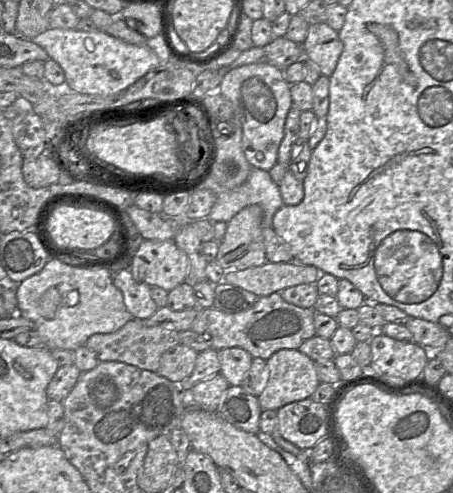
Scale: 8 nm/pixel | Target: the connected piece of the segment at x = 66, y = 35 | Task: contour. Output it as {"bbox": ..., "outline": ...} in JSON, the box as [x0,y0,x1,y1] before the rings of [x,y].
{"bbox":[28,27,161,96],"outline":[[[49,27],[41,34],[28,39],[42,47],[49,58],[57,62],[62,68],[65,82],[64,87],[59,89],[67,89],[82,94],[108,96],[120,93],[161,64],[160,56],[148,45],[148,41],[147,44],[134,45],[111,36],[103,30],[81,31]]]}

